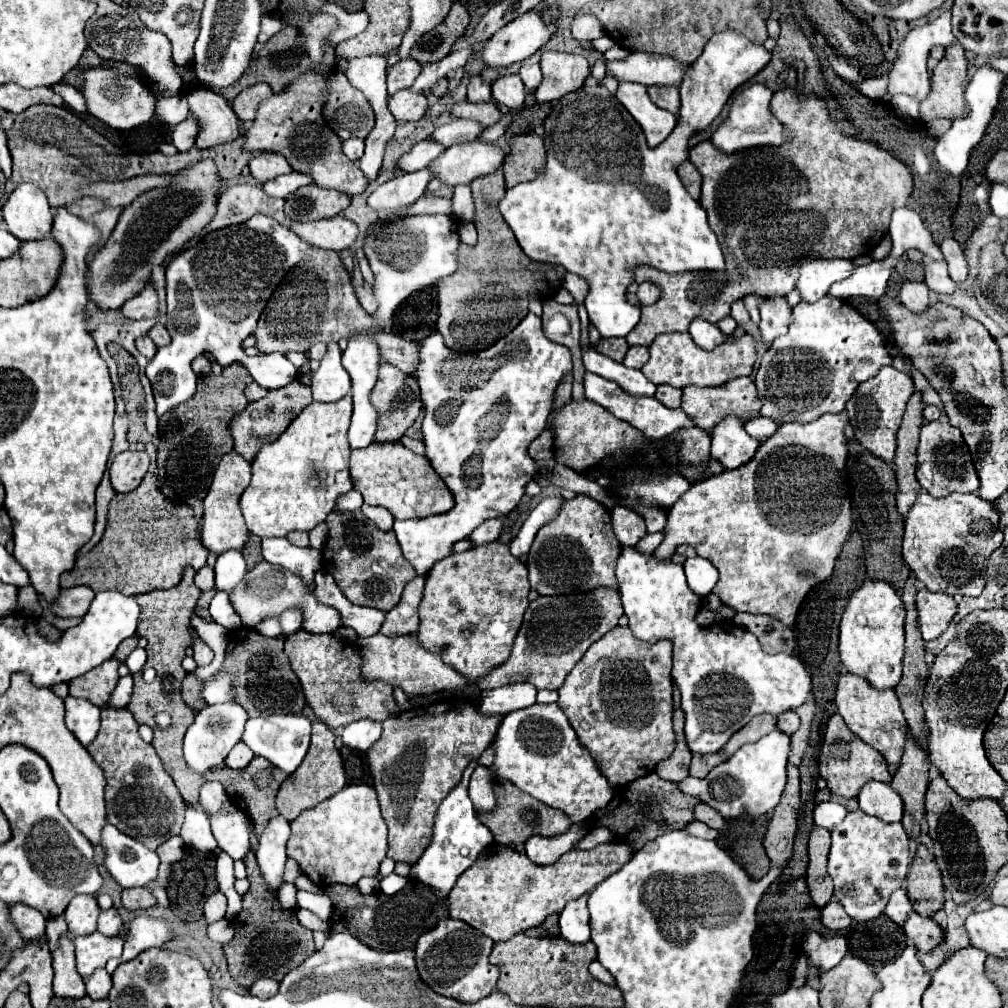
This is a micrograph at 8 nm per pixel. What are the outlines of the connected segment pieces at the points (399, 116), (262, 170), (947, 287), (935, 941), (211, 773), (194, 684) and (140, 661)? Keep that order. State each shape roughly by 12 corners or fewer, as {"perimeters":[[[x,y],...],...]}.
{"perimeters":[[[410,90],[390,96],[388,108],[396,122],[420,120],[426,96]],[[262,152],[250,160],[260,184],[292,168],[282,154]],[[926,262],[926,284],[932,292],[952,294],[956,284],[946,262]],[[912,912],[904,932],[920,952],[932,952],[946,932]],[[266,758],[246,768],[214,768],[230,802],[256,826],[278,816],[276,792],[286,780]],[[194,674],[184,678],[184,700],[190,708],[200,710],[202,686]],[[136,650],[126,658],[132,674],[142,672],[146,650]]]}

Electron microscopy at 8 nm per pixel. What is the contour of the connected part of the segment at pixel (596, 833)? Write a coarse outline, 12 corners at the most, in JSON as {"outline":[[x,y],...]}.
{"outline":[[608,828],[590,830],[574,848],[588,850],[614,840]]}

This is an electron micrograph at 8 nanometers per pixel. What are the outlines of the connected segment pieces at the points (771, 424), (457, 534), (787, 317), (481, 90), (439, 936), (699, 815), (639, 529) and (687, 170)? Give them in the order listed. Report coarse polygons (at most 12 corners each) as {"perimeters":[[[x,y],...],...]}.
{"perimeters":[[[756,418],[744,424],[750,436],[764,442],[780,428],[772,418]],[[532,312],[480,352],[420,342],[448,514],[394,522],[418,576],[538,472],[570,350]],[[784,296],[760,304],[762,340],[788,332],[792,306]],[[482,76],[468,84],[470,102],[490,102],[490,84]],[[448,918],[416,942],[420,978],[438,994],[492,994],[494,940]],[[698,804],[696,820],[714,830],[724,830],[722,814],[706,804]],[[626,506],[612,510],[612,526],[622,546],[646,534],[644,518]],[[686,160],[678,168],[682,184],[694,200],[700,198],[702,176]]]}

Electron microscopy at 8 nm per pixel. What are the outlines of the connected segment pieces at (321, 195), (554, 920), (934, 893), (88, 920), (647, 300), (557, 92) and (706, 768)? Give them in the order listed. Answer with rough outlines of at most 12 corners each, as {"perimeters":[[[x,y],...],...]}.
{"perimeters":[[[316,184],[286,198],[298,222],[332,218],[350,196]],[[550,914],[540,926],[526,930],[528,936],[558,936],[558,914]],[[918,846],[906,884],[914,904],[932,916],[944,908],[934,854]],[[74,896],[64,912],[74,936],[94,932],[96,896]],[[642,282],[638,300],[642,306],[660,298],[660,288],[652,282]],[[542,52],[536,102],[578,90],[590,74],[580,54]],[[694,754],[690,776],[704,778],[722,760],[716,754]]]}

